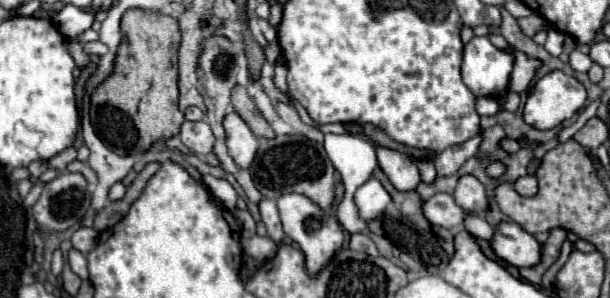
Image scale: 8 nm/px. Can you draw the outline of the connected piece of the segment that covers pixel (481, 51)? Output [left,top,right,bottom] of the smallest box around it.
[461,37,513,97]

